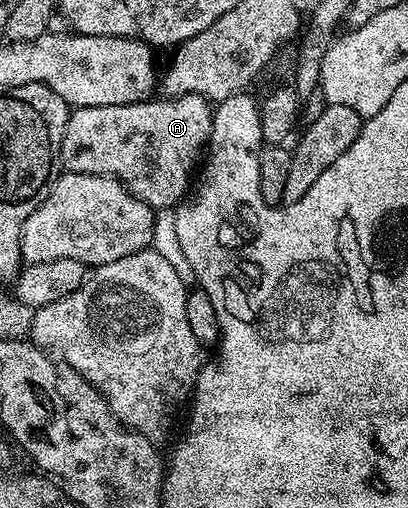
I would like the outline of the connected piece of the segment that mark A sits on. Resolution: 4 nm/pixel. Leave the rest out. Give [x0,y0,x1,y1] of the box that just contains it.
[60,93,213,211]

